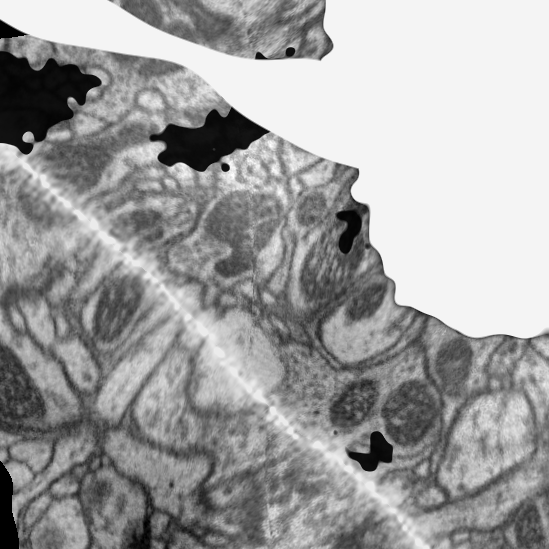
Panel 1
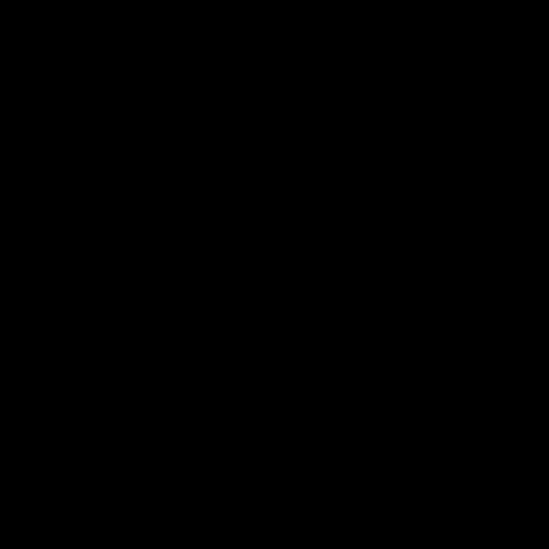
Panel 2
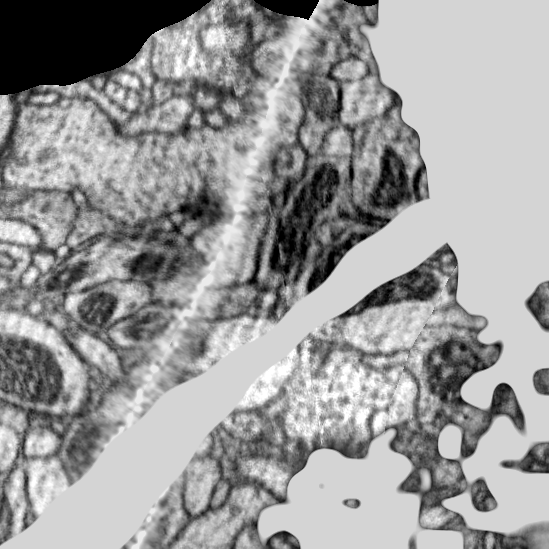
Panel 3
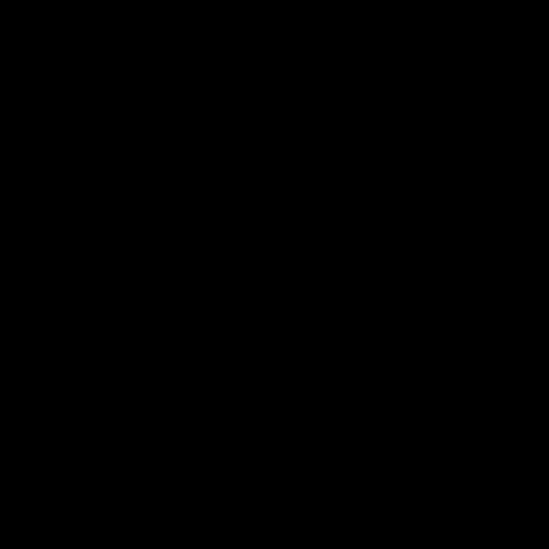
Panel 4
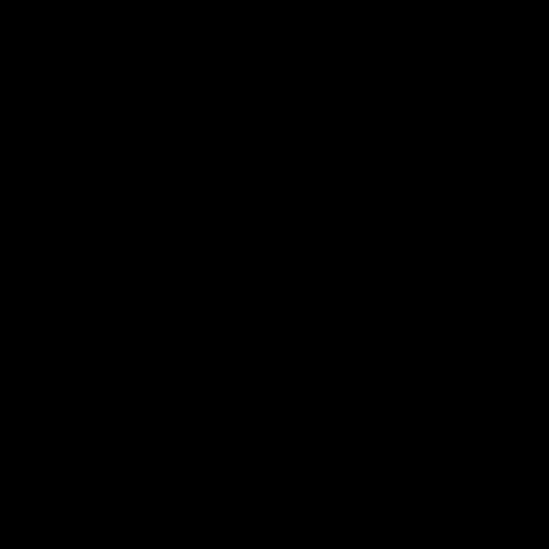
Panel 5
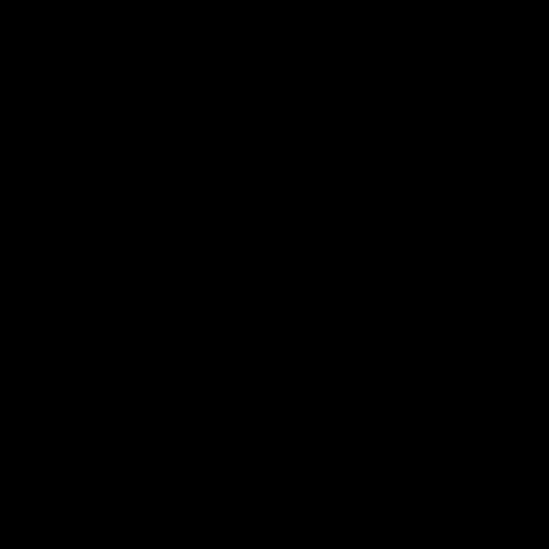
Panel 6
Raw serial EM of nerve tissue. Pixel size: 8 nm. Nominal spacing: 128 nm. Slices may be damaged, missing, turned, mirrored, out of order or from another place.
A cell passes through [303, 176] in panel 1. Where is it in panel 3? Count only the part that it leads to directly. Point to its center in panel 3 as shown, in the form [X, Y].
[360, 101]

